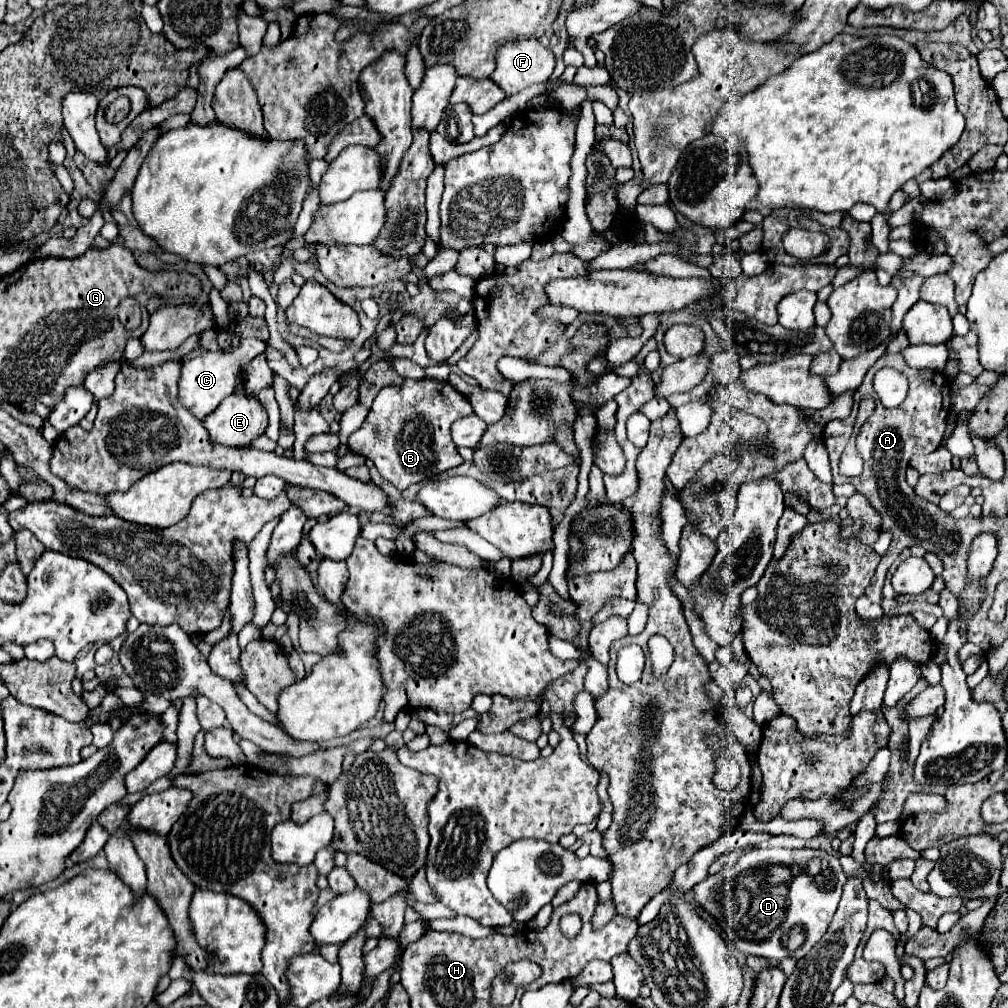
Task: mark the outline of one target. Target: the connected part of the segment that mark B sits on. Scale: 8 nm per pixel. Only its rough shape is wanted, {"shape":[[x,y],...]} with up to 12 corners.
{"shape":[[449,382],[385,386],[349,450],[395,488],[463,462]]}

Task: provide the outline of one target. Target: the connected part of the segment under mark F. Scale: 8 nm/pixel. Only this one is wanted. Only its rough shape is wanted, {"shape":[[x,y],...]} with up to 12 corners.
{"shape":[[539,40],[495,54],[489,76],[507,96],[547,82],[555,56]]}

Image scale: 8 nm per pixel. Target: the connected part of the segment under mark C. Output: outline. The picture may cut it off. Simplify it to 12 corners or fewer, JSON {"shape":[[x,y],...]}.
{"shape":[[257,338],[181,364],[179,402],[195,418],[233,394],[237,374],[265,352]]}

